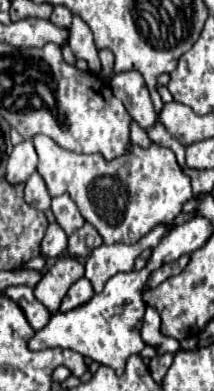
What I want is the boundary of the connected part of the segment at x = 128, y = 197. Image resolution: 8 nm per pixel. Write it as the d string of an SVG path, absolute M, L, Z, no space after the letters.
M36 135L38 171L46 181L52 197L68 193L78 205L82 217L96 227L106 245L136 243L158 223L168 223L182 213L182 205L192 197L190 179L182 173L170 149L150 145L148 149L132 147L132 151L112 163L104 163L100 155L78 155L58 147L46 135Z

